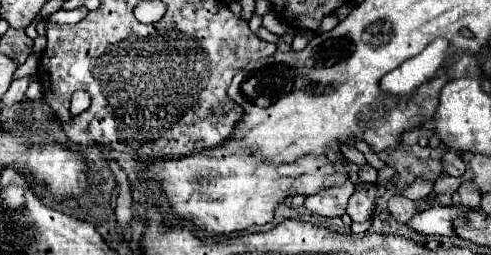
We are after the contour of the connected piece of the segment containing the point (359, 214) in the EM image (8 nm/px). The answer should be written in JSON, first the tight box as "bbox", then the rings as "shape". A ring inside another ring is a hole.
{"bbox":[347,181,377,221],"shape":[[[361,181],[355,183],[355,193],[351,195],[349,205],[347,205],[347,215],[353,221],[365,221],[373,213],[375,191],[377,191],[375,183],[361,183]]]}

